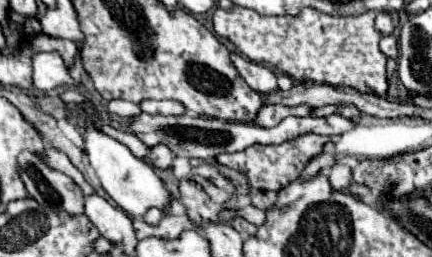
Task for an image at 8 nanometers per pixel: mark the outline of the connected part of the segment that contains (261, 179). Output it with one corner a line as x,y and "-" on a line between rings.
306,133
306,135
300,135
296,139
290,139
290,141
284,141
280,145
252,145
252,147
246,147
244,151
238,151
238,153
222,153
216,157
218,163
242,173
248,177
248,185
252,189
268,189
268,191
278,191
280,187
288,185
292,179
296,179
304,167
308,165
308,161
312,157
316,157
320,151
322,151
322,145
328,143
328,141
336,141
334,137
324,137
324,135
314,135
314,133

